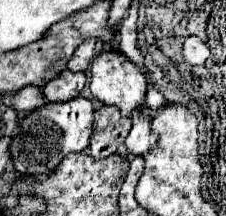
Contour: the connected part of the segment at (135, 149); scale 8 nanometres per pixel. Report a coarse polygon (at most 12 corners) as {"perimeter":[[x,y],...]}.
{"perimeter":[[150,110],[132,114],[132,130],[124,140],[128,154],[144,156],[156,144]]}

